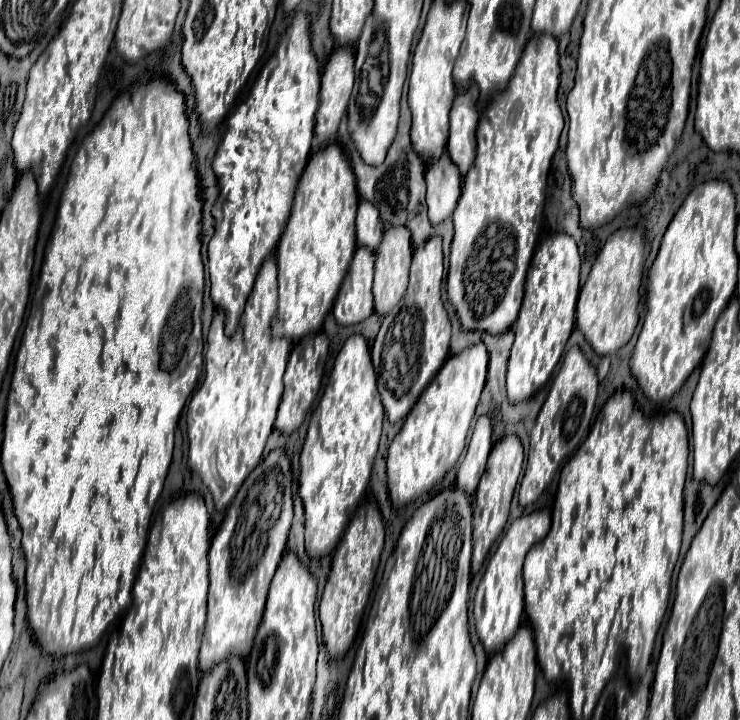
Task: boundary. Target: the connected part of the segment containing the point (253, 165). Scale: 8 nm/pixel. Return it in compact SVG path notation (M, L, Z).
M296 13L294 23L280 39L274 57L264 65L256 85L252 87L252 93L248 96L250 99L231 113L226 135L214 159L214 173L218 177L220 195L212 209L216 221L216 233L208 243L210 283L212 283L210 295L214 305L226 313L226 335L234 335L240 315L244 313L244 303L252 291L252 283L256 281L258 269L262 267L264 259L272 255L286 227L294 201L294 191L308 163L308 153L312 147L318 91L320 91L320 65L310 49L310 19L306 13Z

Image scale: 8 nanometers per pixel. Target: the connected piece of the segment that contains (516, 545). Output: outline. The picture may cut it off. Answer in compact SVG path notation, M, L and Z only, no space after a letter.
M534 511L530 515L524 515L516 519L508 531L504 533L498 549L494 551L492 559L488 561L488 567L484 571L484 577L480 581L480 587L476 591L474 599L474 621L476 621L476 631L486 647L488 653L500 651L508 639L518 631L522 611L524 611L524 593L522 593L522 563L526 553L530 551L532 545L542 541L548 531L550 531L550 521L552 515L550 511Z

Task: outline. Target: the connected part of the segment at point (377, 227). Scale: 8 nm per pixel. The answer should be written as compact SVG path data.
M360 201L358 217L356 217L358 245L364 245L370 251L376 251L376 247L382 241L382 233L384 233L384 227L382 227L376 207L372 207L372 203L368 203L368 201Z

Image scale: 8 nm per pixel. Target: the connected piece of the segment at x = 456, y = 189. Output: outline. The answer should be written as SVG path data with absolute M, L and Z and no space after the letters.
M444 153L436 163L428 165L426 183L428 183L426 203L430 223L440 225L454 213L454 207L462 191L462 175L458 167L450 161L450 157Z

